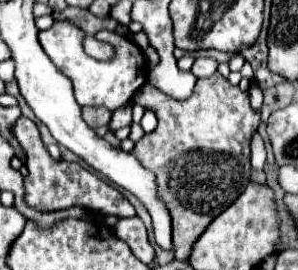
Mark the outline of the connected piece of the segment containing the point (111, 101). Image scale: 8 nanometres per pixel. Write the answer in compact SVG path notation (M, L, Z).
M55 22L49 30L43 30L39 34L39 42L45 54L51 58L51 62L65 76L71 78L75 88L75 100L79 102L79 106L105 106L111 112L115 112L123 108L127 102L131 102L135 92L147 82L147 62L145 62L145 56L141 54L141 48L135 46L135 42L131 42L129 38L119 36L115 32L107 32L107 30L101 30L95 36L99 40L115 40L117 54L111 62L99 62L89 58L81 48L83 30L69 22Z

